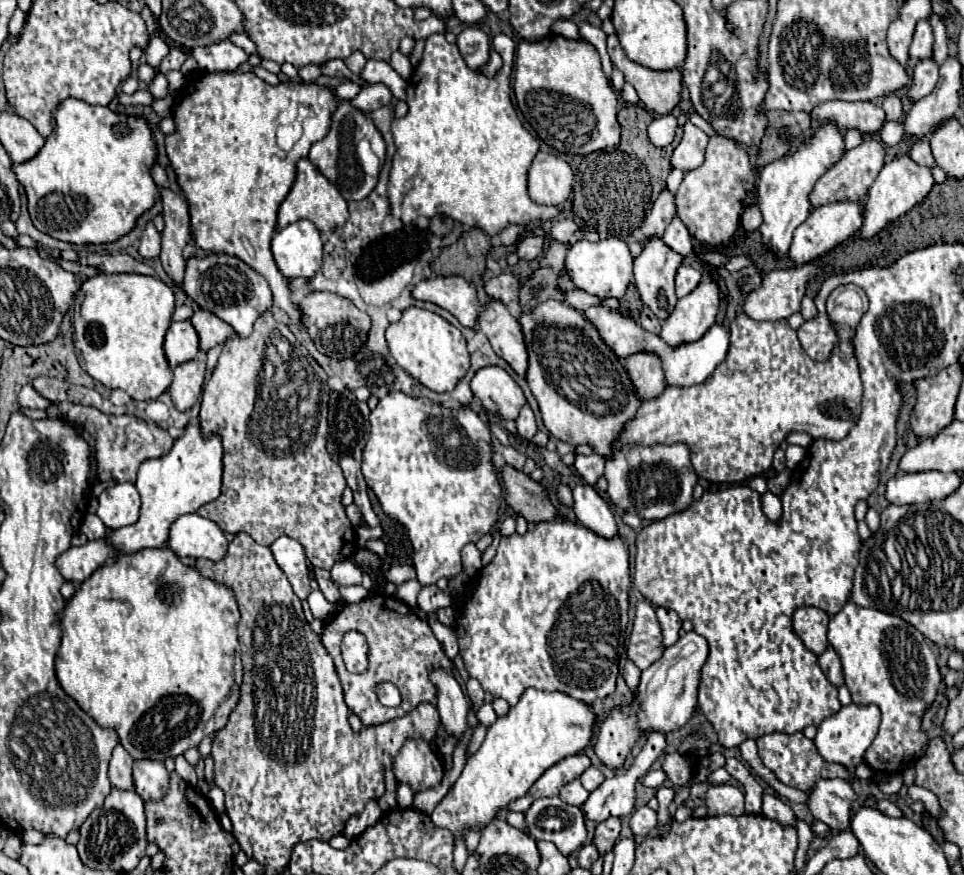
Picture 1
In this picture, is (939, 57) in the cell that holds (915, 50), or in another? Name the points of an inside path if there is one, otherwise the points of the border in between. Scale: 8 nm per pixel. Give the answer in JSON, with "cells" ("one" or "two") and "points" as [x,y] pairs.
{"cells":"two","points":[[929,18],[934,30],[935,37],[933,58]]}

